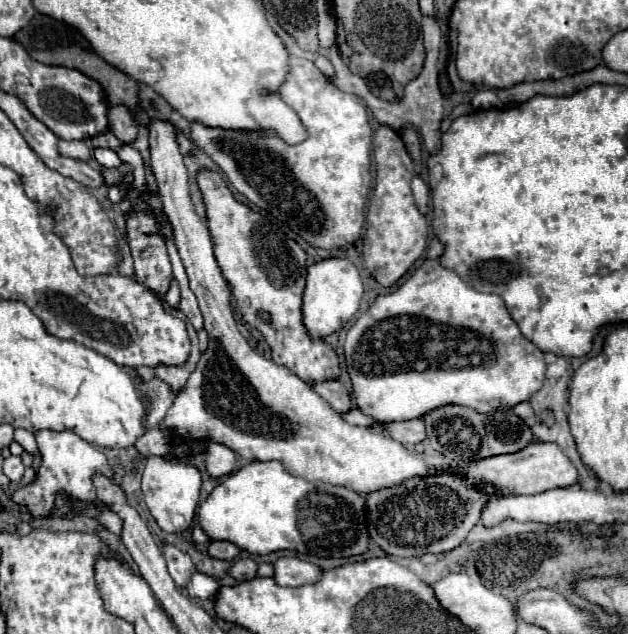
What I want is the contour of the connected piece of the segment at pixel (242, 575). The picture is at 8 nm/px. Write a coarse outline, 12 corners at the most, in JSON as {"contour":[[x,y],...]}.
{"contour":[[251,558],[233,564],[229,574],[235,580],[251,580],[257,562]]}

